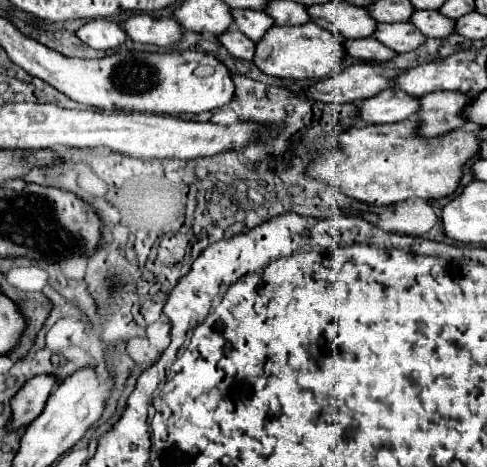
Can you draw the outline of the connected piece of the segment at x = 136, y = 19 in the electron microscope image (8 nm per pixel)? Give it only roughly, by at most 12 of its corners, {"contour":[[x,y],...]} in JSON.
{"contour":[[132,14],[124,32],[134,42],[172,46],[182,38],[174,18]]}

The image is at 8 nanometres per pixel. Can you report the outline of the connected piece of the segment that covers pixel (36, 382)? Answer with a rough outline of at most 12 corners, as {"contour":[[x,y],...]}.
{"contour":[[54,376],[30,378],[12,398],[10,430],[24,430],[46,406]]}

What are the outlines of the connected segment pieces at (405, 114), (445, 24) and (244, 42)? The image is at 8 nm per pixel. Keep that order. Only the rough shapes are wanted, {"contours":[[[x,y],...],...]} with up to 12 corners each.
{"contours":[[[386,90],[362,100],[364,122],[386,124],[416,116],[420,98]],[[416,10],[410,22],[426,38],[446,38],[454,20],[438,10]],[[238,28],[218,42],[240,60],[252,60],[256,44]]]}

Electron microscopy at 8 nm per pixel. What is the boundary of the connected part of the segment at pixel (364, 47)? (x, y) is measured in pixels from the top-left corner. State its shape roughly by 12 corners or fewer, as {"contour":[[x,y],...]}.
{"contour":[[372,36],[344,40],[344,52],[362,62],[396,56]]}

